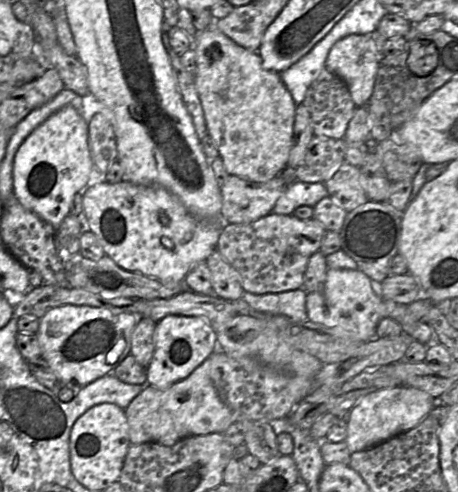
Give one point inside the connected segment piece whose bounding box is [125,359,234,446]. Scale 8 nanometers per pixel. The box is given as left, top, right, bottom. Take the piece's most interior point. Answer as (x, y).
(190, 407)

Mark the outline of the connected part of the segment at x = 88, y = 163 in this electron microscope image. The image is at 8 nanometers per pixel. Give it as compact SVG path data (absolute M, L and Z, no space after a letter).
M65 106L35 128L17 150L12 174L15 197L56 231L69 215L75 195L89 183L92 167L88 122L77 109Z

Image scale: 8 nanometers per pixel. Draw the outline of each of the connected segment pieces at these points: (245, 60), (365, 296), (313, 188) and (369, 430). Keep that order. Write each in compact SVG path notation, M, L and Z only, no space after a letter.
M214 27L198 31L193 40L197 72L194 77L207 132L217 147L229 175L253 182L267 182L286 167L293 141L296 104L279 73L266 69L258 52L236 44Z
M328 268L324 289L310 292L306 296L308 320L324 325L329 332L342 338L354 341L369 341L376 336L379 321L387 317L384 299L377 295L375 287L378 283L365 275L359 269Z
M296 181L287 185L271 213L292 215L297 207L303 205L314 207L321 199L327 196L329 196L329 192L324 183Z
M407 386L381 389L364 396L346 416L345 442L349 451L354 453L368 449L414 428L429 415L433 408L432 398L425 391Z

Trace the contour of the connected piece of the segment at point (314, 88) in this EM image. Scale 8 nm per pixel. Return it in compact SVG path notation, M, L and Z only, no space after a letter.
M326 68L309 86L302 104L309 111L313 134L333 139L344 138L356 109L345 81Z

